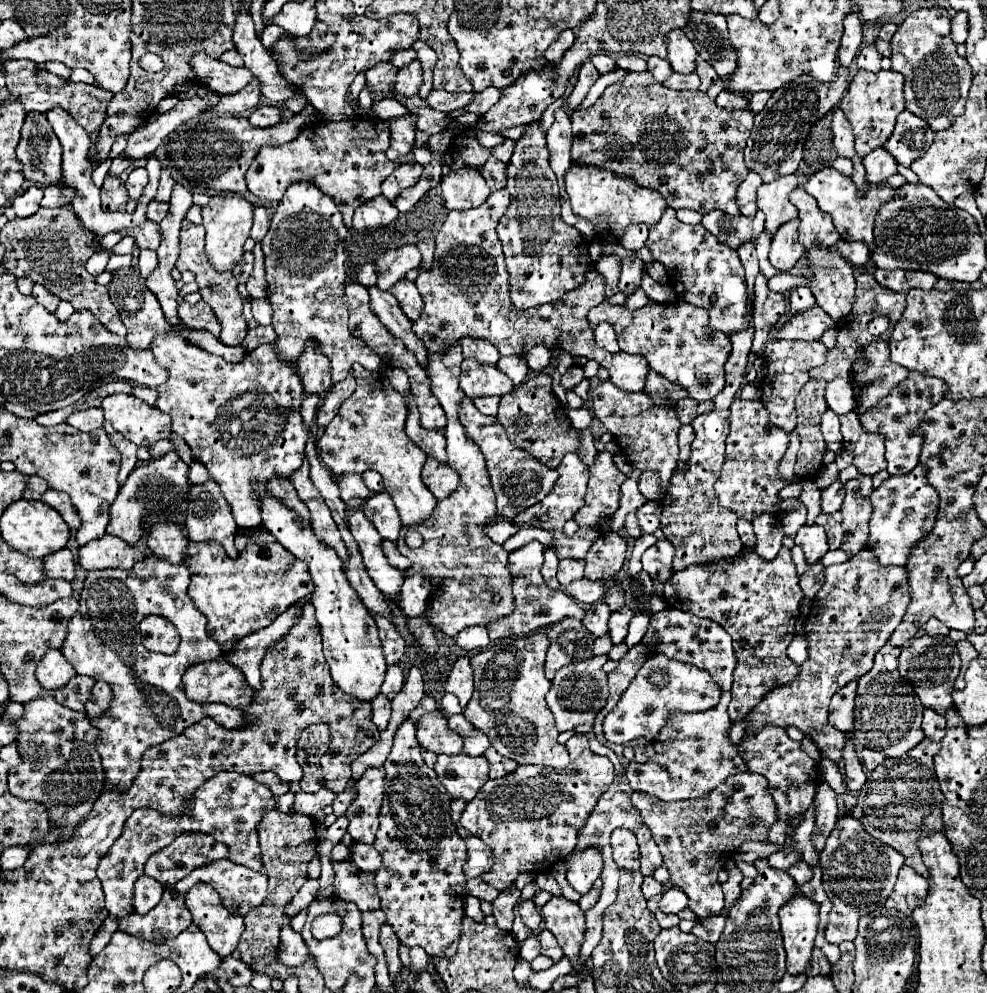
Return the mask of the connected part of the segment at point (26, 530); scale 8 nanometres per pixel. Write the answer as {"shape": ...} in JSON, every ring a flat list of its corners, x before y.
{"shape":[[15,501,1,515,1,535,3,539,17,551,29,557,45,557,63,549,69,541,69,527,63,517,43,501]]}

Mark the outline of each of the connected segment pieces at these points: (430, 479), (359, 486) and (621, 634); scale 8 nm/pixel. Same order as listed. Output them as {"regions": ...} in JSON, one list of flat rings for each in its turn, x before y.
{"regions":[[[431,459,425,461,421,477,437,501,443,501,459,487,459,475,449,465,439,465]],[[355,473,339,475,337,477,337,485,339,485,343,501,349,507,359,507,363,503,363,499,367,499,371,495,371,491,365,487,361,475,355,475]],[[623,605,621,609,611,613,609,619,609,635,613,639,613,643,621,643,627,637,627,625,633,617,633,609,629,609,627,605]]]}

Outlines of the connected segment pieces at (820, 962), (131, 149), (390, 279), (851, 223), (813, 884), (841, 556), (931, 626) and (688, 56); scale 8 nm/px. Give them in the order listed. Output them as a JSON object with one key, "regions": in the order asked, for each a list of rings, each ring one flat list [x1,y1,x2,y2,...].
{"regions":[[[815,947,813,949,813,957,811,957,811,963,807,965,807,971,805,975,807,977,815,977,815,975,829,975,829,963,825,961,825,957,821,955,821,951]],[[211,93,205,99,191,97,191,99,179,101,175,109,159,115,157,121,139,125,139,129,135,129,129,135,123,157,129,159,131,163,135,163,139,159,147,159,171,131,175,131,179,125,183,125,191,117,195,117,195,113,199,113,199,109,203,109,203,105,211,105,211,101,215,101,215,97,217,97,217,93]],[[405,245,401,249,393,249,383,253,377,261,377,283,376,286,388,291,397,283,401,281,411,269,421,265,421,253,417,249,417,245]],[[825,167,825,169,821,169,821,171,817,171,817,173,813,173,809,177,809,181,805,183,805,191,811,197,815,197,815,201,817,201,817,205,819,205,821,211,825,211,825,213,831,215,831,219,835,223,835,229,841,235,841,239,845,239,845,241,861,241,871,251,877,249,875,235,873,235,875,217,877,217,881,205,885,205,887,201,891,201,895,197,895,193,897,193,895,187,887,185,887,181,867,183,867,191,859,193,857,187,855,187,855,183,851,181,851,177,841,175,833,167]],[[813,869,813,879,801,887,801,891,811,897,813,901,817,901,821,905,821,921,819,921,819,933,825,931,827,927,827,921,829,921,829,911,831,911,831,901,829,897,825,895,823,891,823,885,821,885,821,871,819,869]],[[837,549,837,551,827,551,825,555,823,555,823,559,821,559,821,563,827,567,827,565,833,565,833,563,843,563,843,561,847,561,851,555,849,553,843,553,841,549]],[[929,619,925,625,923,625,923,631,927,635,947,635,949,633,949,627,943,625,943,621,939,619]],[[673,29,667,35,667,51,669,51,669,63,673,71,677,73,691,73,695,71,695,57,697,51,693,43,687,39,683,29]]]}

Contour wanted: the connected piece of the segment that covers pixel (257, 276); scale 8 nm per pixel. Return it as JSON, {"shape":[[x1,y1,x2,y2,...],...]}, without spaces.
{"shape":[[257,243,257,245,255,245,253,255,255,255,255,265,253,265,253,273,251,273,249,281,247,281,247,291,249,291,249,295,251,295,253,299,257,299,257,297,265,297,265,289,267,289,261,243]]}

